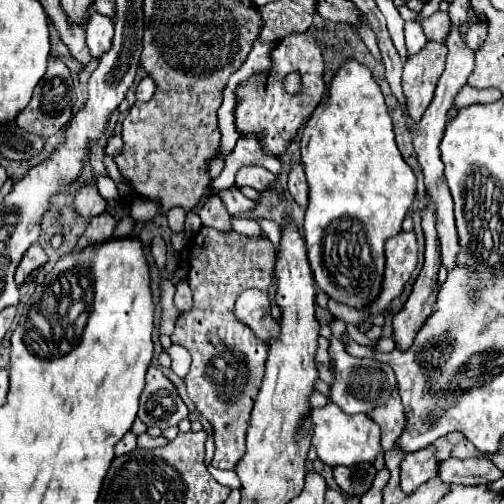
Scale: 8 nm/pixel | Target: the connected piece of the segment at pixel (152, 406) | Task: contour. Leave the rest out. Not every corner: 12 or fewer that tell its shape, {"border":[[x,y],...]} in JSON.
{"border":[[149,366],[139,418],[171,428],[189,416],[173,382]]}

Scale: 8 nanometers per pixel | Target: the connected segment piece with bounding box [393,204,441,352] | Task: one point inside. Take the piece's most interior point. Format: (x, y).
(419, 305)

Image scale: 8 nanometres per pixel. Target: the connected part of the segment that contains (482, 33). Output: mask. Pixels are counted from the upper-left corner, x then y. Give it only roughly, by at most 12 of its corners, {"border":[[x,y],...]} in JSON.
{"border":[[469,8],[471,28],[465,44],[477,52],[487,36],[487,24],[477,20],[477,12]]}

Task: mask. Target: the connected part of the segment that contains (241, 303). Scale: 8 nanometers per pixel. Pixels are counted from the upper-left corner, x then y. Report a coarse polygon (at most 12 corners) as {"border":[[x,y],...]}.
{"border":[[245,290],[235,316],[257,338],[269,342],[279,334],[269,314],[269,292]]}

